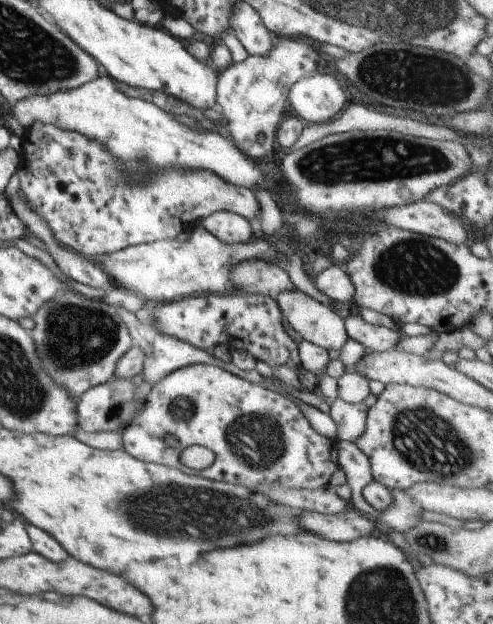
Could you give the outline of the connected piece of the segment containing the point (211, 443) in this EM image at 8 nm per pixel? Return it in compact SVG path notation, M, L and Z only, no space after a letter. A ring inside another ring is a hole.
M189 364L176 370L170 371L165 377L162 377L157 383L154 383L149 389L144 399L144 409L142 413L136 415L130 421L130 424L125 428L121 433L122 439L122 448L135 459L144 461L144 462L153 462L154 464L166 465L167 467L172 468L181 468L180 461L178 460L179 454L185 448L198 445L208 449L213 455L213 463L208 468L198 471L200 476L204 478L209 478L213 481L222 481L228 484L238 485L248 490L251 490L255 484L274 484L281 485L285 488L324 488L328 485L329 477L335 473L335 470L338 469L337 463L337 452L335 442L329 438L321 436L319 433L315 432L313 428L309 425L309 422L305 419L302 411L289 399L281 396L280 394L274 392L273 390L268 390L264 388L261 384L255 384L253 382L248 382L247 380L215 366L213 364ZM167 433L173 433L177 439L179 439L179 446L175 449L166 447L163 444L163 436Z

